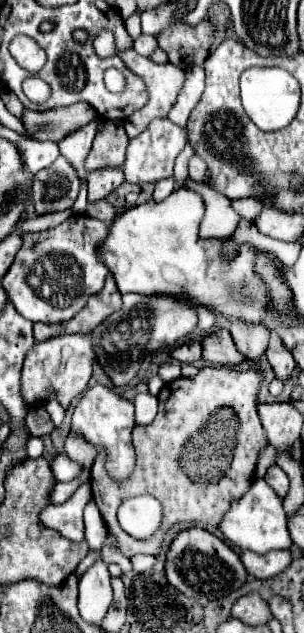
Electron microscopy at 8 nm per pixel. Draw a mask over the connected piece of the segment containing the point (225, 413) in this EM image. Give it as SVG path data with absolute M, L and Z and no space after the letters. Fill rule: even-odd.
M217 316L211 332L217 332L225 328L230 331L237 349L245 353L245 360L249 360L253 364L247 370L205 366L205 368L199 370L199 374L195 378L183 378L181 376L181 378L165 384L163 390L159 392L159 414L157 414L157 418L147 426L135 426L133 428L133 446L137 450L137 466L135 466L133 478L129 478L129 482L125 482L125 486L117 486L105 474L101 454L97 454L97 458L95 458L95 464L93 464L93 470L91 470L93 498L95 498L95 502L101 510L101 516L105 520L109 532L117 536L121 554L125 554L127 558L131 558L135 554L159 554L161 542L163 542L167 530L175 522L183 520L183 522L219 526L219 522L225 516L225 512L229 510L229 506L235 500L239 500L249 490L249 486L253 484L259 452L267 446L267 436L265 436L265 430L263 430L259 414L257 414L257 394L259 394L259 388L261 388L261 382L263 382L263 368L257 362L259 362L261 354L267 350L269 330L265 328L265 324L247 324L247 322L241 322L240 320L230 320ZM139 494L151 494L157 500L161 500L161 504L165 506L163 528L159 530L157 538L153 538L149 542L137 542L133 538L123 538L123 530L117 524L117 516L115 516L119 504L125 498L139 496Z

